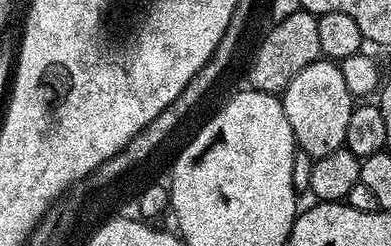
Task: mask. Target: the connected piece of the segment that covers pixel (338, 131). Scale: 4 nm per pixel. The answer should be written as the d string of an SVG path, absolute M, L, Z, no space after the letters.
M322 57L299 69L299 73L295 73L293 80L286 85L280 100L293 130L294 144L306 151L314 161L344 148L347 121L351 121L355 97L348 91L336 62Z

